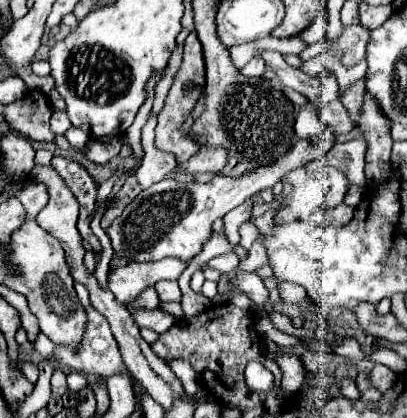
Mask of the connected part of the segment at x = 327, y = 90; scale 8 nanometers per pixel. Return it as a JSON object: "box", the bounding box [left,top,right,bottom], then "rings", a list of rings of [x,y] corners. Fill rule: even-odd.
{"box":[320,76,339,104],"rings":[[[329,76],[321,80],[322,96],[320,101],[322,104],[330,103],[339,97],[339,87],[335,76]]]}

